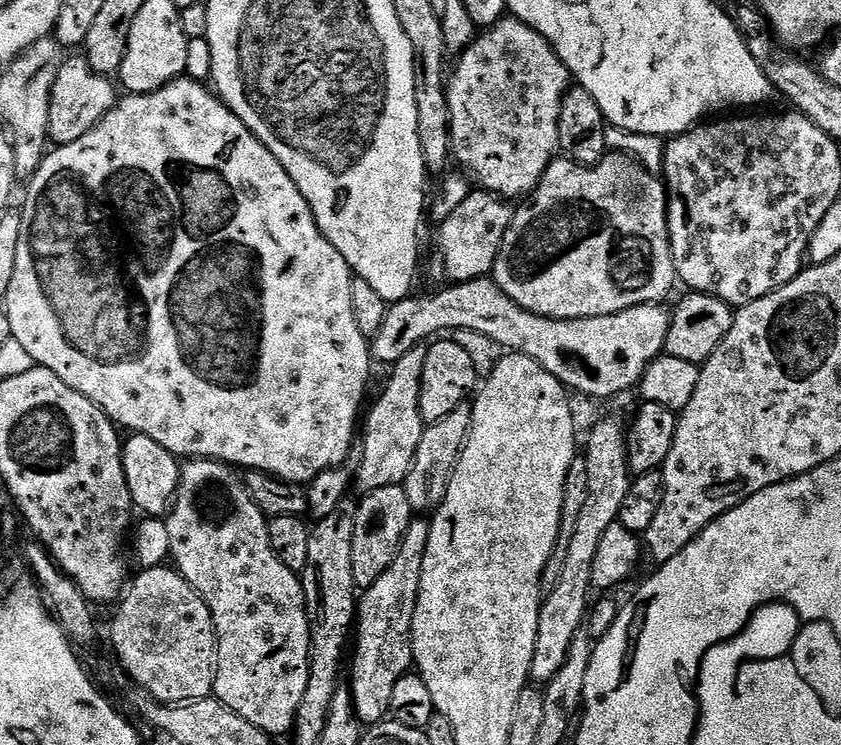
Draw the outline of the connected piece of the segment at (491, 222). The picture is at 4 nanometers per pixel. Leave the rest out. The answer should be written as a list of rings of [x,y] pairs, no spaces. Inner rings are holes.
[[[473,190],[470,198],[466,198],[466,202],[462,202],[462,206],[458,206],[454,214],[450,214],[450,218],[440,223],[440,237],[436,244],[440,247],[444,272],[449,276],[449,281],[461,284],[467,280],[487,277],[491,273],[514,215],[513,205],[508,204],[511,203],[505,197],[494,192]]]

